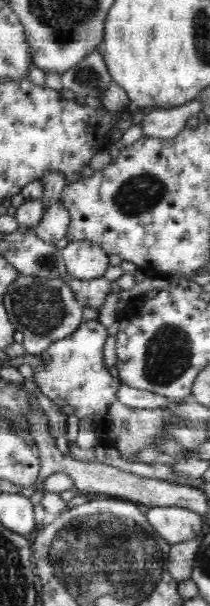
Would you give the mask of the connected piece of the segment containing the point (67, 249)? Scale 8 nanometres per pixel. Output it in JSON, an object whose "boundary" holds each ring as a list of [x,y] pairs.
{"boundary":[[[65,241],[59,251],[69,274],[82,281],[102,277],[110,264],[109,254],[88,241]]]}

